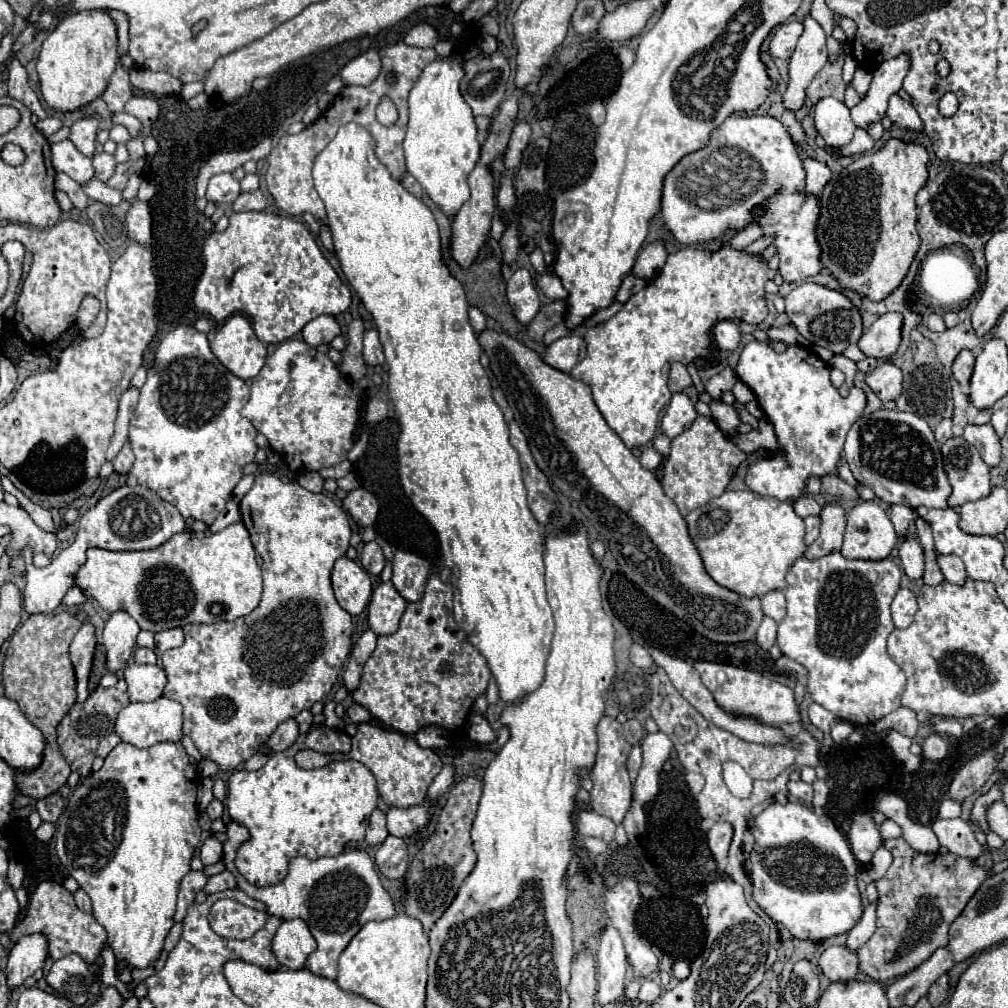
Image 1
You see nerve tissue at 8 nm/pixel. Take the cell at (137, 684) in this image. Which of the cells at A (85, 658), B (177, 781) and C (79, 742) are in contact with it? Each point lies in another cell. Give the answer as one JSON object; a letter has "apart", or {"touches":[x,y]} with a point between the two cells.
{"A":"apart","B":"apart","C":{"touches":[126,688]}}

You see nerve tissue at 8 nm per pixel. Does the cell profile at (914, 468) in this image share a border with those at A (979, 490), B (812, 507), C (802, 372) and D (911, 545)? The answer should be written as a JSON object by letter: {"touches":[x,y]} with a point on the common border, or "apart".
{"A":{"touches":[946,474]},"B":"apart","C":{"touches":[848,431]},"D":"apart"}

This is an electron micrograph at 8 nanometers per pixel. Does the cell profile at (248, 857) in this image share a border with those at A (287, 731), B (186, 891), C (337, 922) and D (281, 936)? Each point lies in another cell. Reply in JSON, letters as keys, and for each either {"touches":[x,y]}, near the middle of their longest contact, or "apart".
{"A":{"touches":[286,747]},"B":"apart","C":{"touches":[287,862]},"D":"apart"}

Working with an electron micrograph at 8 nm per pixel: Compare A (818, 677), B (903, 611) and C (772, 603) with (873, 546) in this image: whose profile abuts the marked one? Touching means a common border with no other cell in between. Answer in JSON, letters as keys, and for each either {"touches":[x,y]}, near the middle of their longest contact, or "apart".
{"A":{"touches":[861,559]},"B":"apart","C":"apart"}

